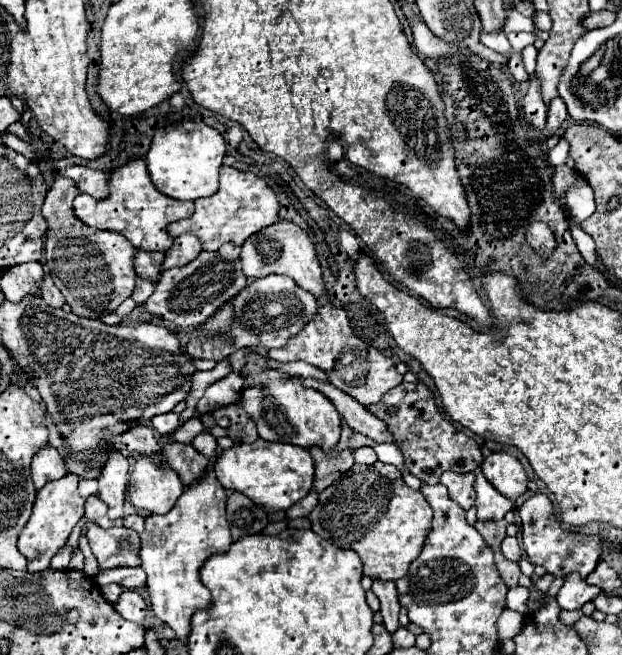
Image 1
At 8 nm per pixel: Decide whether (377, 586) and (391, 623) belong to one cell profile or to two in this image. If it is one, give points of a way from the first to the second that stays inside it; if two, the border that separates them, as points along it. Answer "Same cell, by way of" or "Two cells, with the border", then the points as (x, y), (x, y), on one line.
Same cell, by way of (386, 608), (390, 621)

